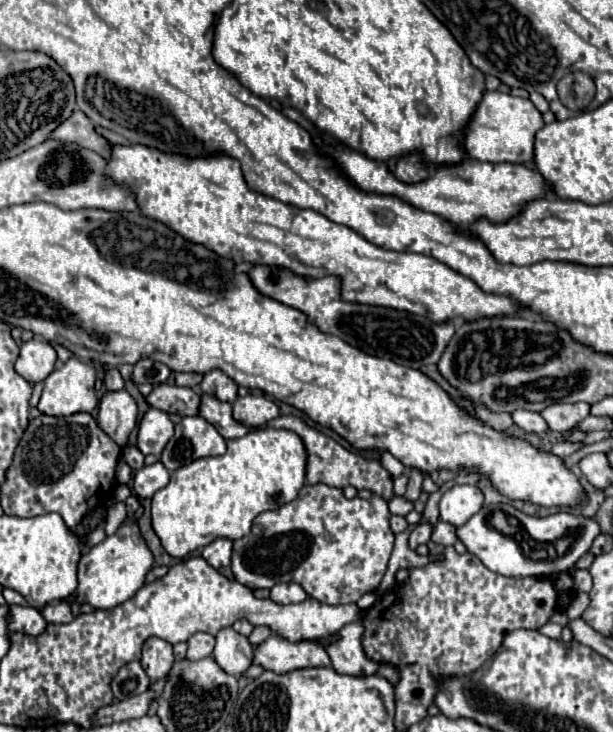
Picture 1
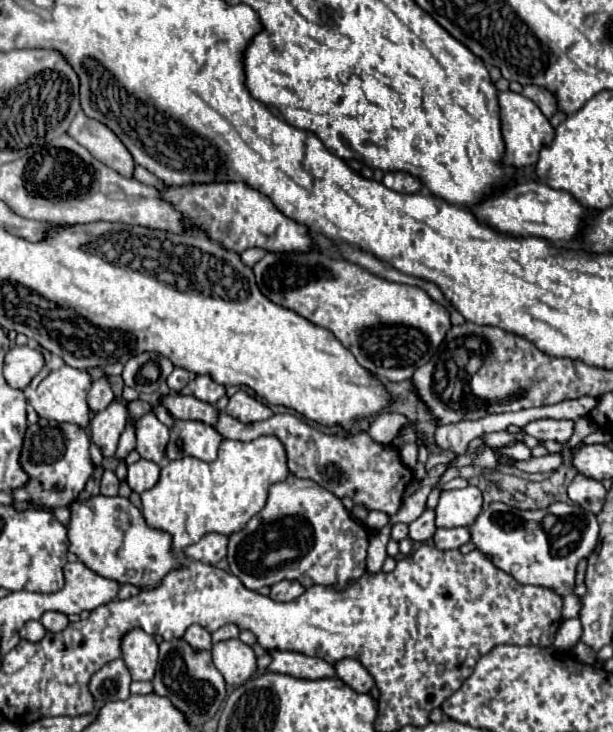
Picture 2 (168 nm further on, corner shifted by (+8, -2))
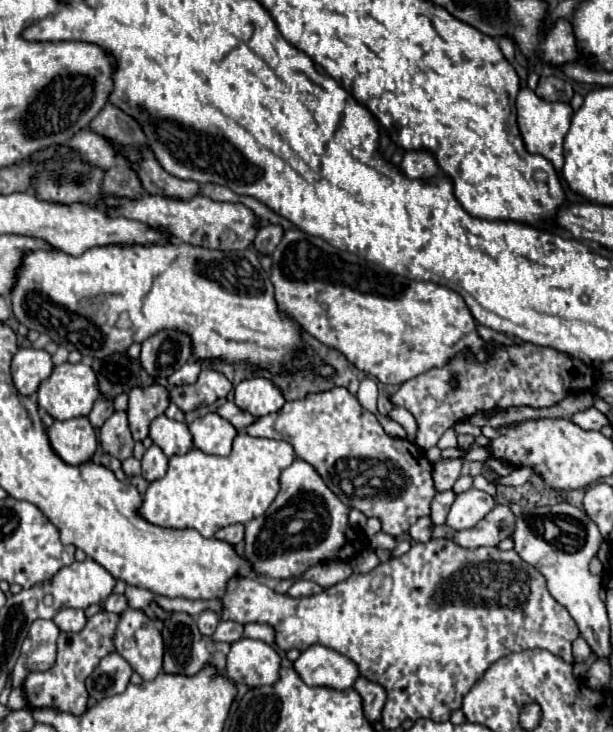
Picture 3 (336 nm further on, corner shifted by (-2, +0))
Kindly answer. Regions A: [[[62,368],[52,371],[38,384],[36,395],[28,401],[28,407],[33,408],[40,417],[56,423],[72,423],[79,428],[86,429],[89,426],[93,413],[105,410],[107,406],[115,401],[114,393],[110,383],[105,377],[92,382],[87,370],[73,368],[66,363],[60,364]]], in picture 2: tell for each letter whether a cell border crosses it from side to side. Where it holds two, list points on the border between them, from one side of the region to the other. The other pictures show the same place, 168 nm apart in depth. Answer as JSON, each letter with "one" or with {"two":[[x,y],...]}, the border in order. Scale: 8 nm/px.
{"A":{"two":[[93,382],[86,396],[87,407],[91,414]]}}

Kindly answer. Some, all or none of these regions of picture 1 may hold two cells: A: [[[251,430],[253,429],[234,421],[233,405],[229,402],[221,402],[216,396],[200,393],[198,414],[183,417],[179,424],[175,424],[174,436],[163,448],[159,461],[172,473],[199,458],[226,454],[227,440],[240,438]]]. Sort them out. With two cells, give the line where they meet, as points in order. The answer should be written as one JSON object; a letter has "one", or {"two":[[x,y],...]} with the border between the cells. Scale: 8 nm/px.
{"A":{"two":[[197,415],[203,417],[226,441]]}}

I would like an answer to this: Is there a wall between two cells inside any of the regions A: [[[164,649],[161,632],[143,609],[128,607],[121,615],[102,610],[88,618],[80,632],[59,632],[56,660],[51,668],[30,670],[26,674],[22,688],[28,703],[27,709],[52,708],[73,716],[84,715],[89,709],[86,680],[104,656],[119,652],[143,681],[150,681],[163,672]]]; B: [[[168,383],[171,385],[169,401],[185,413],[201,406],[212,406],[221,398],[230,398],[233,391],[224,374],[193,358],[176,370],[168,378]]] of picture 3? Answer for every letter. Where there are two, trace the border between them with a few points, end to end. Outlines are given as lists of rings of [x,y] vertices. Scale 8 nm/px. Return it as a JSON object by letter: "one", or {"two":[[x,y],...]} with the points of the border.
{"A":{"two":[[120,615],[112,639],[117,651]]},"B":{"two":[[205,367],[193,383],[171,386]]}}

